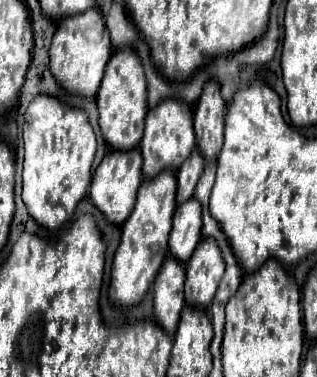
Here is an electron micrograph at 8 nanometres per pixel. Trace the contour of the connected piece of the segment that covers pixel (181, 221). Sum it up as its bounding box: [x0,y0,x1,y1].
[168,198,202,264]

